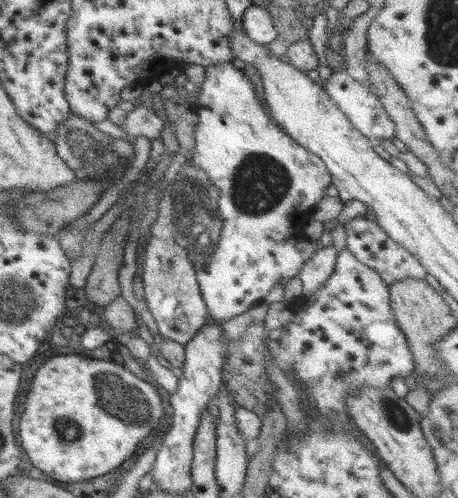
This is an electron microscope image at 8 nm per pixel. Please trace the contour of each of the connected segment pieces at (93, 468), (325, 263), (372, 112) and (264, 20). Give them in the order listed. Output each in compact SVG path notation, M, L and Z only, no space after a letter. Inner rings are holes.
M54 356L46 360L34 376L32 390L26 396L24 412L20 416L18 432L22 438L22 448L26 450L32 464L46 472L48 476L62 482L82 482L88 478L102 476L118 468L130 456L136 455L144 439L152 438L167 420L168 408L161 401L155 386L138 378L126 367L108 360L94 360L82 356ZM68 430L76 432L70 440Z
M331 246L318 249L311 259L302 265L298 277L302 280L304 294L317 291L334 272L339 250Z
M346 70L332 73L328 83L324 84L321 80L320 86L325 89L330 96L333 104L346 116L346 119L352 123L353 128L364 134L369 140L374 139L376 142L381 140L391 140L395 137L395 124L389 118L386 110L378 100L378 96L366 85L350 77Z
M250 5L243 14L241 26L245 33L256 42L269 45L277 37L270 13L260 5Z

